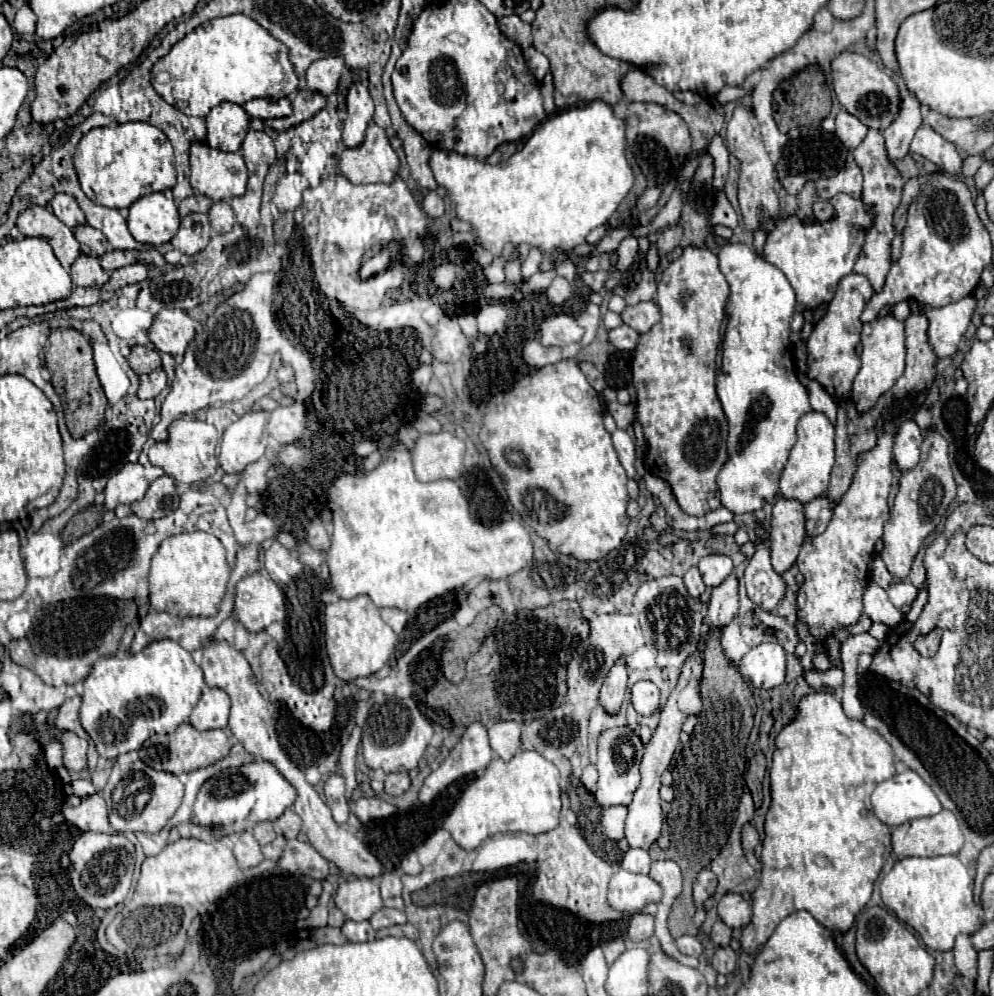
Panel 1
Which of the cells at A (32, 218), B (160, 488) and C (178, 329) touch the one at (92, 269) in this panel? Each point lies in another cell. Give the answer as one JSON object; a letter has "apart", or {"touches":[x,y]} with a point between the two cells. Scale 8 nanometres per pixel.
{"A":{"touches":[74,262]},"B":"apart","C":"apart"}

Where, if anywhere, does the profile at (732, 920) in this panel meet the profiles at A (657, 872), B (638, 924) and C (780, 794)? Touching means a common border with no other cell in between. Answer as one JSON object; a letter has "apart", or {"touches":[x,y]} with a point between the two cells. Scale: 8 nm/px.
{"A":"apart","B":"apart","C":{"touches":[751,916]}}

